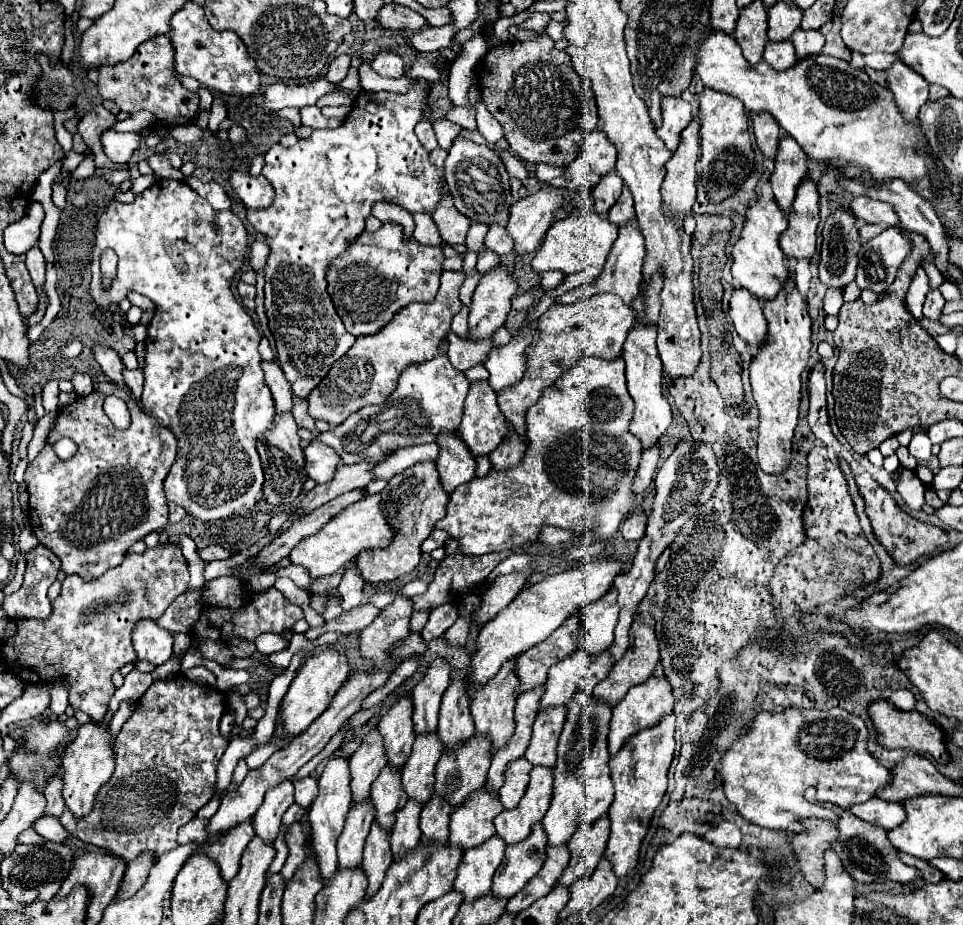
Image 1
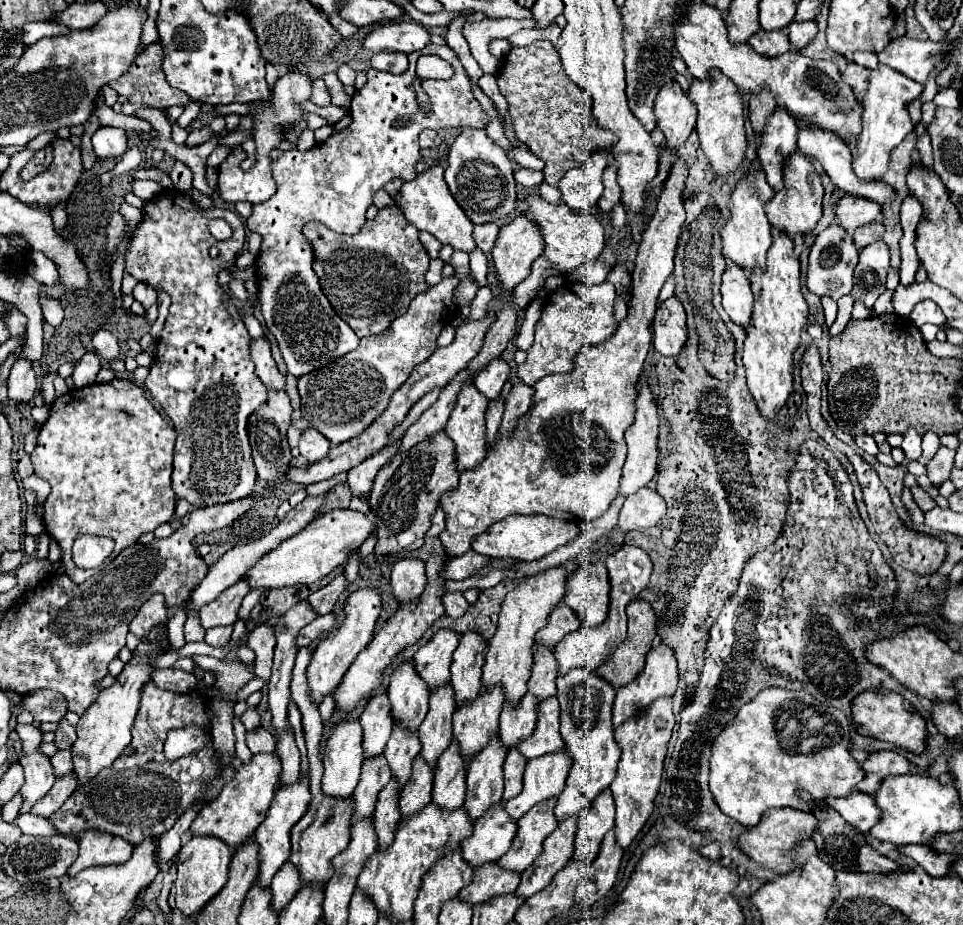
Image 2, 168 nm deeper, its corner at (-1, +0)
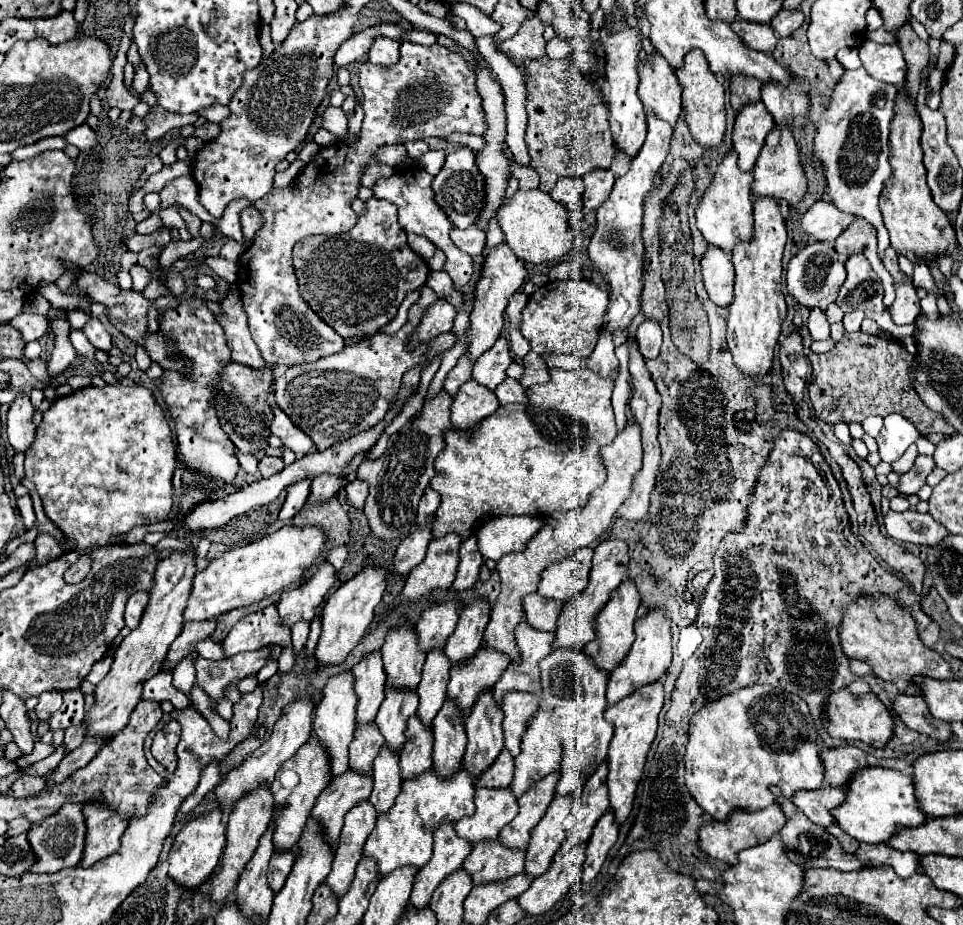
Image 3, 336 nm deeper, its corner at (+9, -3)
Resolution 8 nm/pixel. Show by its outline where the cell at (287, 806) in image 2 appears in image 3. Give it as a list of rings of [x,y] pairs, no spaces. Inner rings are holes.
[[[310,739],[304,743],[294,757],[290,757],[282,769],[276,773],[276,779],[272,783],[272,797],[274,797],[274,807],[272,807],[272,825],[274,825],[274,851],[286,853],[294,849],[300,841],[300,835],[306,827],[306,821],[310,817],[310,809],[316,803],[316,797],[320,791],[328,785],[328,761],[324,761],[324,753],[316,749],[316,739]]]

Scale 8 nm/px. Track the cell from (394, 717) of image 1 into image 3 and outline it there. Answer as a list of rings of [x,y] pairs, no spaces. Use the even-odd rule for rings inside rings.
[[[400,627],[386,635],[382,647],[382,661],[386,671],[386,685],[400,691],[416,691],[422,675],[426,655],[416,645],[416,633]]]

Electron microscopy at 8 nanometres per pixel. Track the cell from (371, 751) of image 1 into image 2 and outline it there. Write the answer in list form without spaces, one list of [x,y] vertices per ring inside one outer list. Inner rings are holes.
[[[378,692],[368,700],[364,712],[360,714],[360,724],[364,730],[364,758],[374,758],[382,754],[392,730],[390,700],[386,698],[386,692]]]

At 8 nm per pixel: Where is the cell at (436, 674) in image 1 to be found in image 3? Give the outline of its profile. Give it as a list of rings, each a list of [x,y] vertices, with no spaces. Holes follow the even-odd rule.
[[[456,599],[448,601],[444,605],[436,605],[424,611],[422,619],[416,625],[418,635],[418,647],[424,649],[424,653],[430,653],[430,649],[444,649],[448,637],[456,629],[458,623],[458,605]]]

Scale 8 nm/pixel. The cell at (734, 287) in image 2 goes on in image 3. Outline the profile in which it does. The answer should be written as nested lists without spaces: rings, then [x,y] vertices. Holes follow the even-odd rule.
[[[708,247],[702,259],[702,277],[712,303],[722,309],[730,307],[734,297],[734,265],[730,255],[716,247]]]

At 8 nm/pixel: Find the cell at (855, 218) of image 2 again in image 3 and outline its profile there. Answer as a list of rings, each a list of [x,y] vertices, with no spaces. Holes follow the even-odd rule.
[[[832,201],[814,203],[800,219],[802,229],[816,241],[834,243],[836,237],[854,221],[852,213],[840,211]]]

